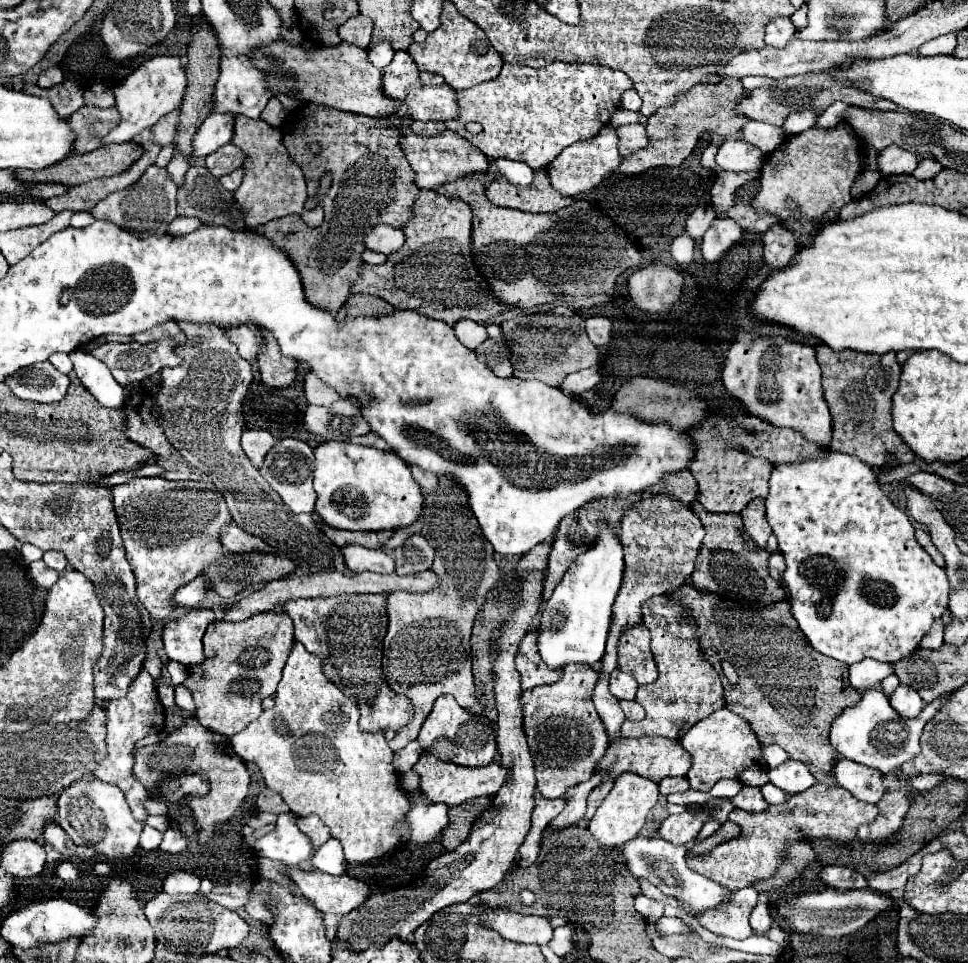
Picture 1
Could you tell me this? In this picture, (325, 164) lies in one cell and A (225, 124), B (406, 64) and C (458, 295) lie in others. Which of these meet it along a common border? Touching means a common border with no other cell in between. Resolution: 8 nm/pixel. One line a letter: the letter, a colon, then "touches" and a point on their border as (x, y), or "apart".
A: apart
B: touches (389, 125)
C: touches (413, 210)

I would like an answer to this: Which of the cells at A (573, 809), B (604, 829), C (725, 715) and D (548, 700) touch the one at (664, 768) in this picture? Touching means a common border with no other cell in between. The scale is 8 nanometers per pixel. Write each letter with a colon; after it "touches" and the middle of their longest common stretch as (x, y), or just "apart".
A: touches (605, 771)
B: touches (639, 775)
C: touches (688, 754)
D: touches (603, 756)

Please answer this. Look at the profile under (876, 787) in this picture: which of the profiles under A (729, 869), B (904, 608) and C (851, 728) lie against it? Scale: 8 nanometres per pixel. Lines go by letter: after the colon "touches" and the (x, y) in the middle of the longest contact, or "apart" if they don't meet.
A: touches (854, 795)
B: apart
C: touches (862, 764)

